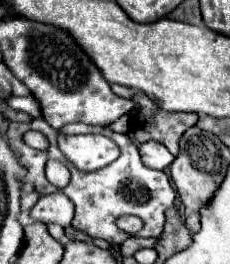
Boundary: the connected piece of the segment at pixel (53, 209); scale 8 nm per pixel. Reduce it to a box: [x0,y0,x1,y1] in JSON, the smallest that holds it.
[31,190,73,228]

